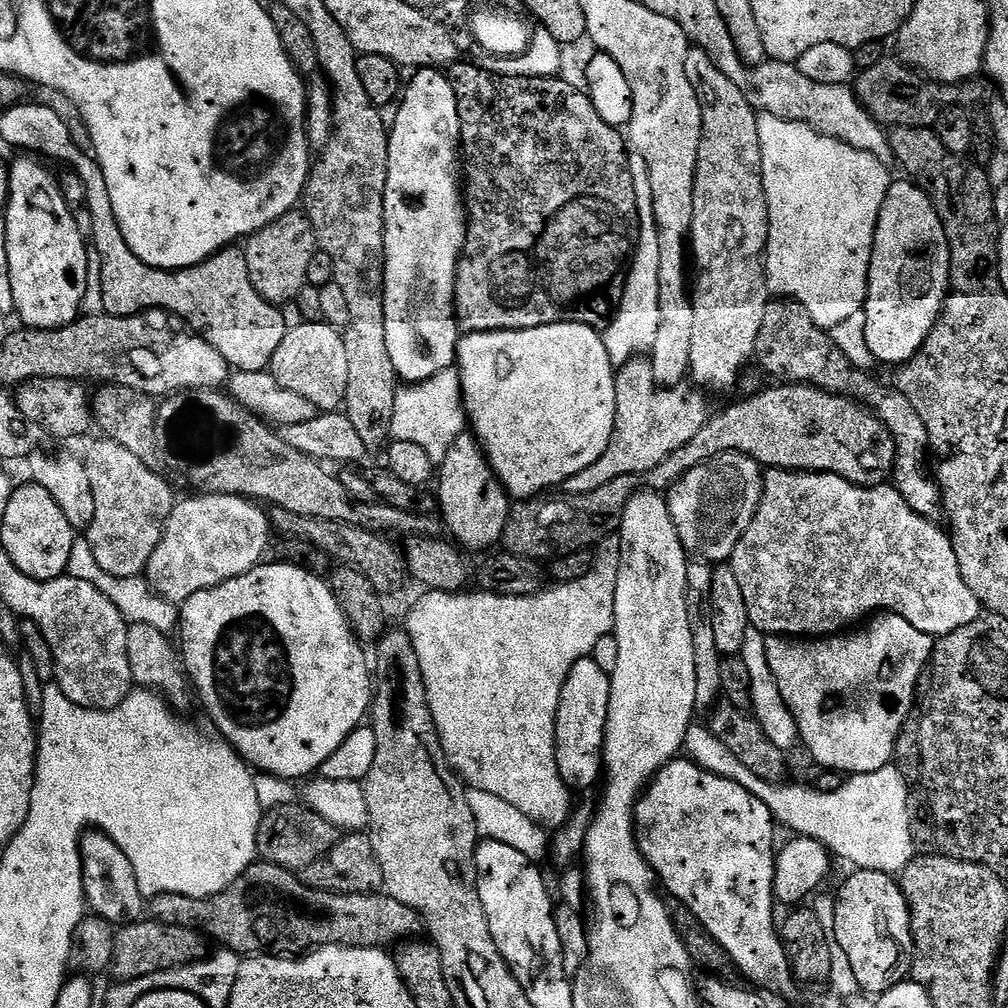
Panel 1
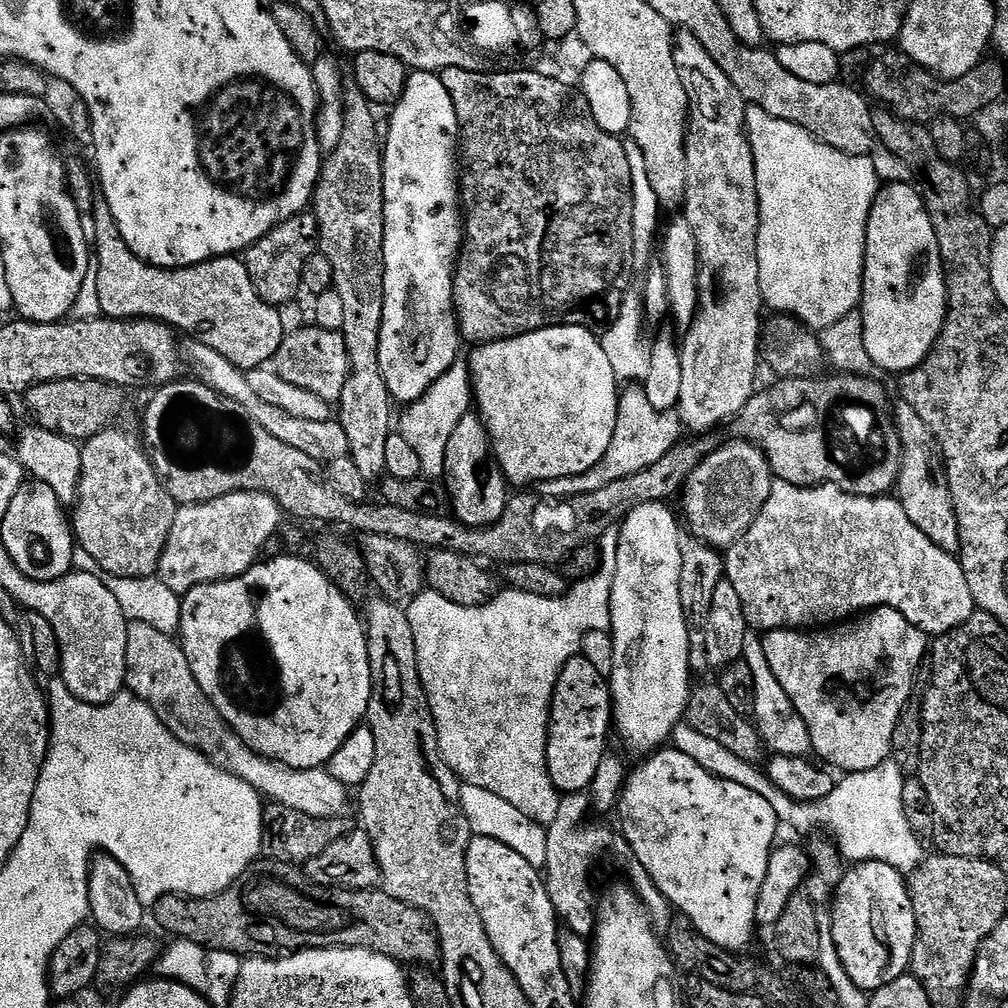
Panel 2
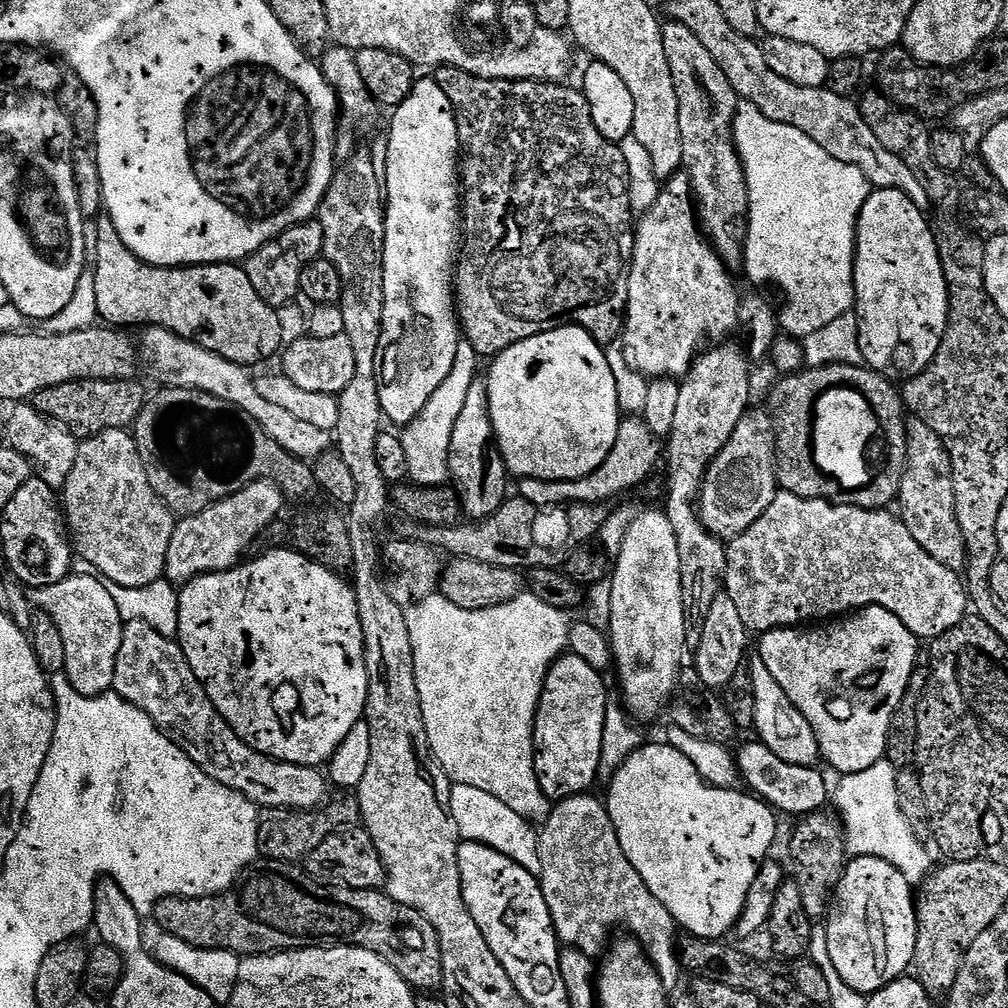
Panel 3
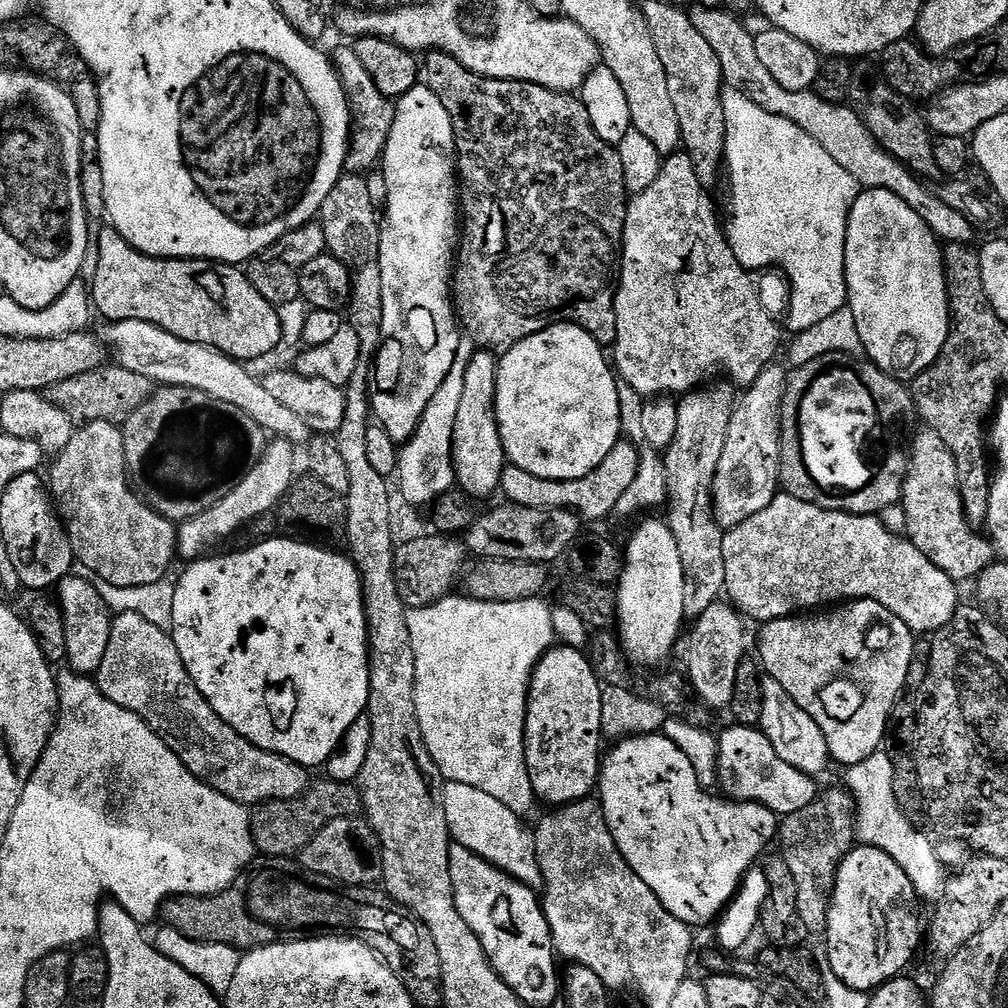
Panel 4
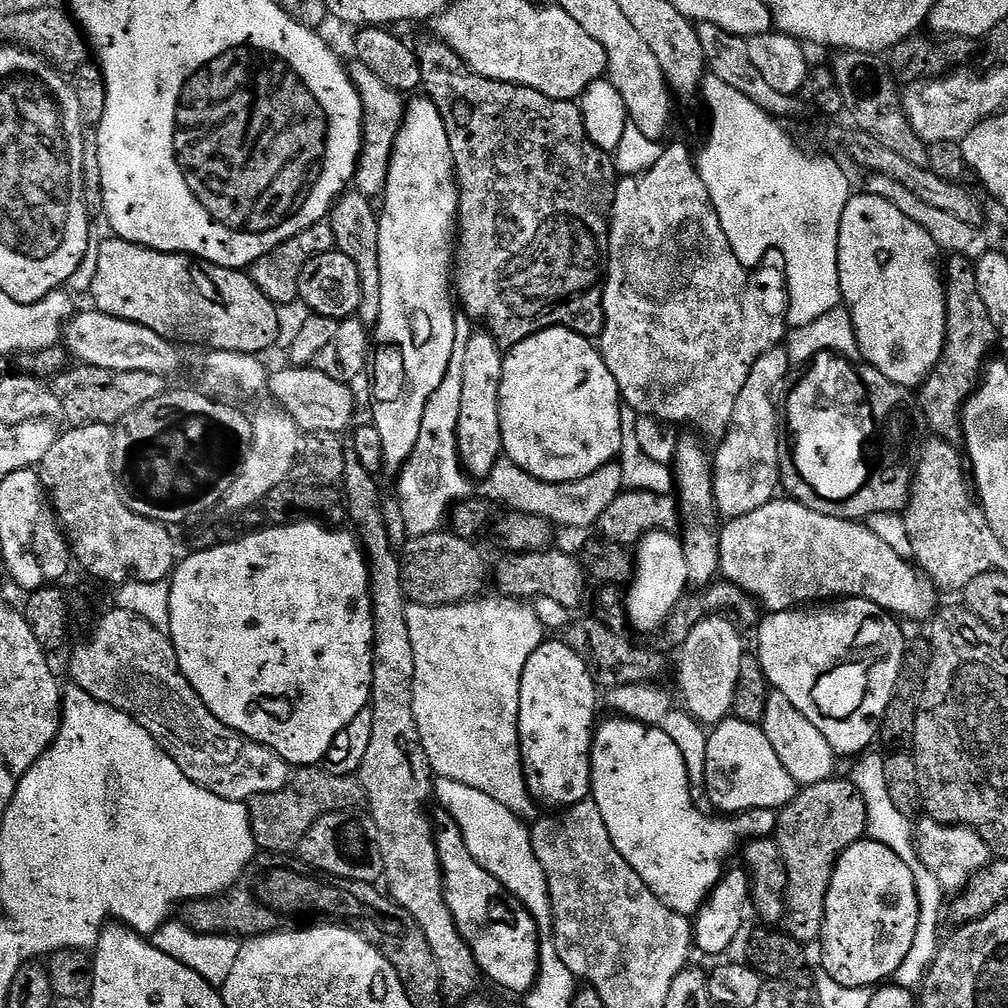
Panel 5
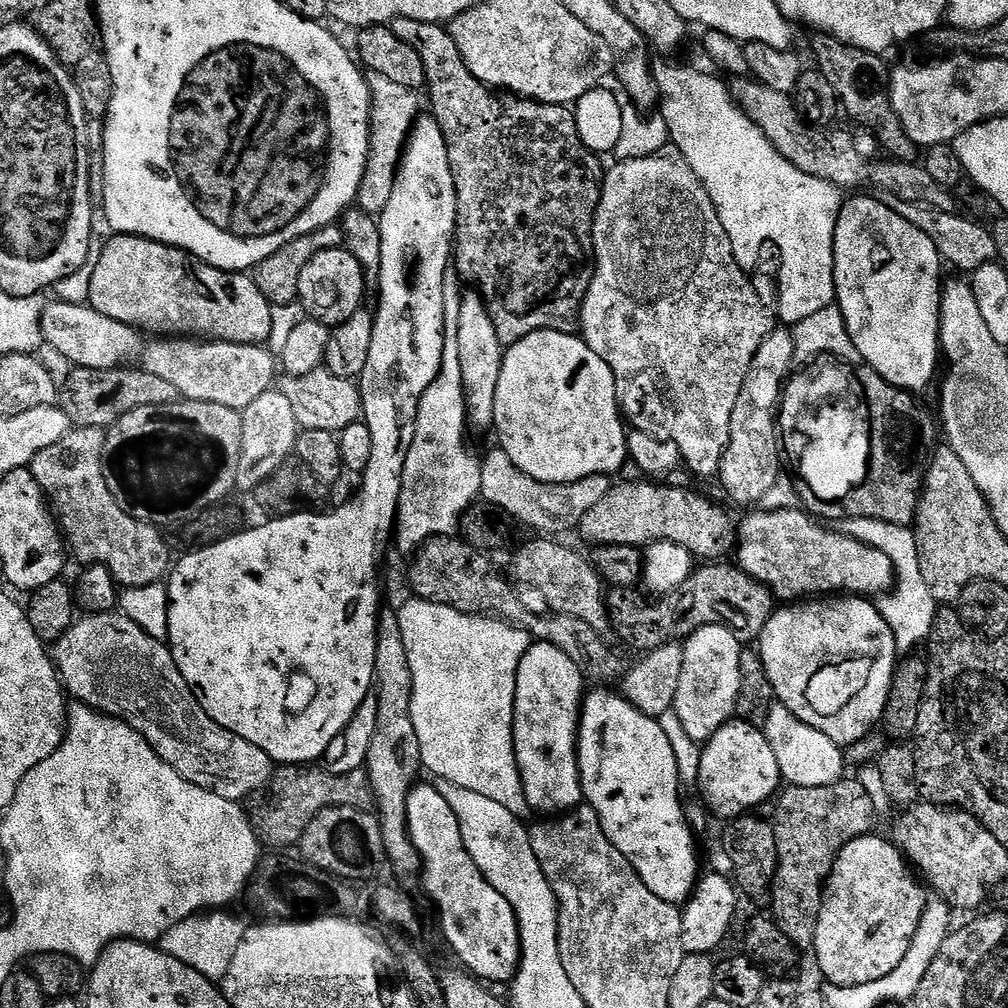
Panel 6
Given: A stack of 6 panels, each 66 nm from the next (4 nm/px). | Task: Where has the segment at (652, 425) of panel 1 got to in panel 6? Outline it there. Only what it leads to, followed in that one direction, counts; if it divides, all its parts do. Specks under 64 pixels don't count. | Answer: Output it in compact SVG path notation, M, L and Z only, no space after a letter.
M498 446L493 447L493 452L488 452L480 460L480 473L482 486L480 496L483 503L492 504L499 508L505 516L533 528L536 534L560 534L579 529L582 518L589 513L614 486L613 481L606 476L591 476L582 478L578 482L569 484L547 484L530 478Z

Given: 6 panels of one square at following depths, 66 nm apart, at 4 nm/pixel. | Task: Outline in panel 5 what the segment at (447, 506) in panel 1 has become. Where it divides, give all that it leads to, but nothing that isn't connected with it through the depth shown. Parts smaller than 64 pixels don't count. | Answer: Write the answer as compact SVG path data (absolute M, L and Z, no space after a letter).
M479 330L462 344L462 403L458 410L458 450L465 473L477 481L487 481L494 466L502 458L502 426L500 425L500 387L505 353L487 330Z

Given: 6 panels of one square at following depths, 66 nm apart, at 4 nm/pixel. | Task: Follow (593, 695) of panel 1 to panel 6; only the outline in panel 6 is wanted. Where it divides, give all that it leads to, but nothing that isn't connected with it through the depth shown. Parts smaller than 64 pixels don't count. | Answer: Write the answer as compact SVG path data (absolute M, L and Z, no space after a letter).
M539 642L529 643L522 662L516 671L516 693L514 694L514 754L518 762L518 774L522 778L522 790L533 813L545 812L548 818L567 814L585 803L580 767L576 757L576 738L580 731L580 710L584 707L586 677L558 646Z

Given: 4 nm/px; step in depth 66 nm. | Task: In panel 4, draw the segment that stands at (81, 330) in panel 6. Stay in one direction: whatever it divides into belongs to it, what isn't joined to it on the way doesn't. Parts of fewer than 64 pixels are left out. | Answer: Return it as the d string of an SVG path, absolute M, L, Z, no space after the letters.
M118 320L103 325L105 345L116 355L115 363L126 370L134 370L134 374L143 374L160 386L174 388L193 388L202 390L222 402L230 402L230 406L238 406L242 414L250 414L254 422L281 440L288 440L293 446L307 445L314 436L310 426L298 418L286 406L281 406L276 399L264 389L263 379L251 376L245 365L239 360L225 356L223 352L207 348L194 342L186 342L182 338L174 338L166 330L154 326L150 322L137 320Z

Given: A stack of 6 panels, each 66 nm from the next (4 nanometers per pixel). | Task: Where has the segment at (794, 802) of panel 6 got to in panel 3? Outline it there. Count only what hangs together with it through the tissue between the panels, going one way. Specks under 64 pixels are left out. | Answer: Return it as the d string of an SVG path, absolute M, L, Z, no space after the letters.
M821 810L805 815L799 822L801 824L792 832L792 856L800 871L794 880L802 890L802 904L806 906L806 914L813 922L820 922L831 909L836 887L842 882L844 866L850 859L844 821L835 811Z

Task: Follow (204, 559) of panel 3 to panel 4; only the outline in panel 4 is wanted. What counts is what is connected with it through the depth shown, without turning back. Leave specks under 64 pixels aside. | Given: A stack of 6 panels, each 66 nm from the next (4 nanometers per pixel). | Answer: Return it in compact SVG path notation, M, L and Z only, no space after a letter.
M273 439L265 447L262 458L248 471L246 478L242 478L238 486L234 486L234 490L230 490L230 494L222 498L222 502L194 518L183 521L176 530L176 550L179 559L191 562L209 555L213 550L219 549L216 547L223 540L230 539L243 524L250 523L255 516L266 515L280 499L281 503L289 495L294 477L297 475L296 452L297 449L288 440Z

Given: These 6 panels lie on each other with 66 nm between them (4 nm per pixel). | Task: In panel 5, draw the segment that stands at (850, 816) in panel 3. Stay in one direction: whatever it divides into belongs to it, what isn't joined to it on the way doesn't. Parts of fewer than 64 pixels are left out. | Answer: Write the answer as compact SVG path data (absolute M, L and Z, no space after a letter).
M876 750L869 751L861 755L855 761L856 769L850 773L850 779L854 786L866 798L866 810L868 811L868 831L867 835L878 841L882 846L890 846L906 866L914 874L916 883L916 893L918 894L918 930L914 932L914 946L910 946L910 954L906 954L902 966L898 966L894 980L901 988L919 989L923 985L924 978L928 971L932 969L932 963L936 961L936 955L940 953L942 935L940 936L940 915L946 912L946 893L942 882L930 874L930 870L920 861L920 855L916 852L916 842L914 839L914 824L911 819L904 817L894 801L890 798L890 792L887 789L886 770L884 769L885 757L879 756Z

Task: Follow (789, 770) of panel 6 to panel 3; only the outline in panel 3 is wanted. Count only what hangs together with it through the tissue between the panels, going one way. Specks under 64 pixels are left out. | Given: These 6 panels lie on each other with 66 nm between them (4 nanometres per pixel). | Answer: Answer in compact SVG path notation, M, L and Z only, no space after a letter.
M759 654L753 655L747 661L746 666L754 678L754 732L757 732L755 735L758 740L784 762L804 767L815 765L821 759L821 754L818 738L814 734L810 722L806 722L806 718L800 713L798 706L794 706L794 702L790 702L790 698L786 698L786 690L782 690L782 686L778 686L774 674L770 674L770 670L766 670L766 662L762 662Z

